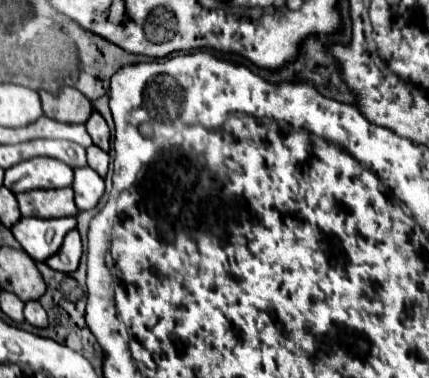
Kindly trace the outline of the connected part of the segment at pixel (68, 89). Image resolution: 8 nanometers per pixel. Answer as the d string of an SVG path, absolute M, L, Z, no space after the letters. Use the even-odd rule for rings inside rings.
M64 86L58 92L38 92L42 100L42 110L48 118L68 124L84 124L92 114L90 100L72 86Z

